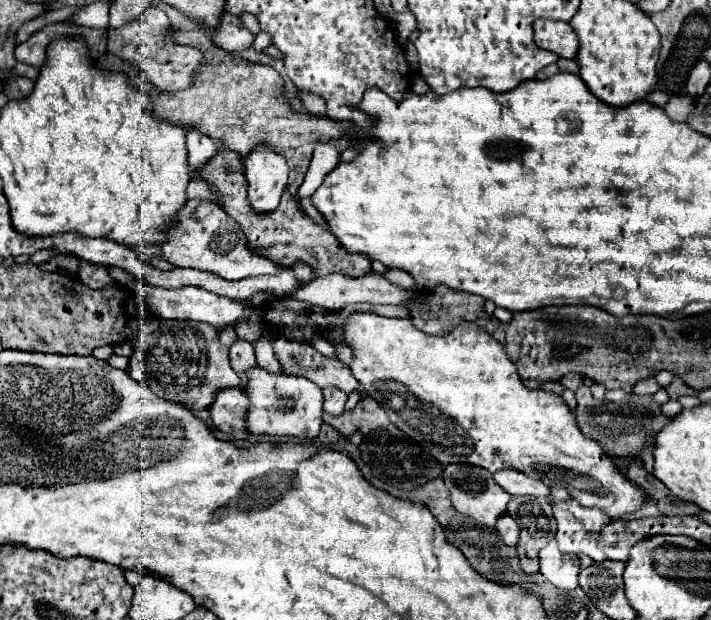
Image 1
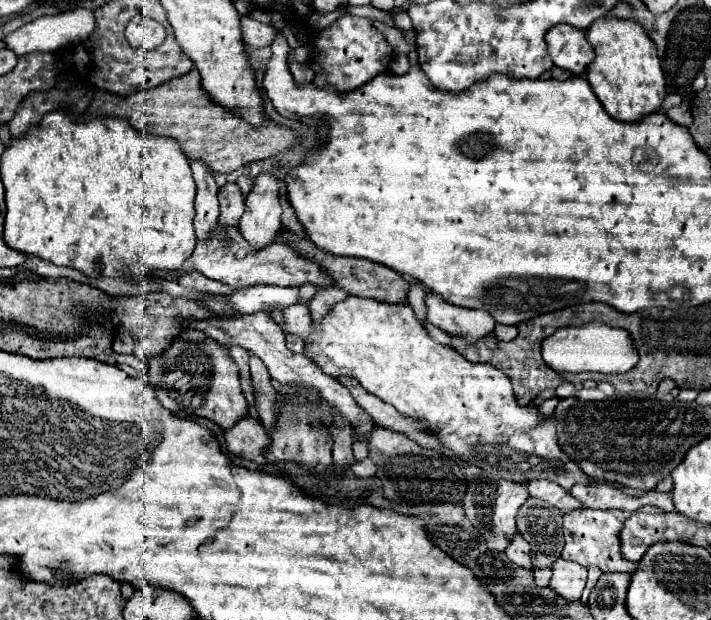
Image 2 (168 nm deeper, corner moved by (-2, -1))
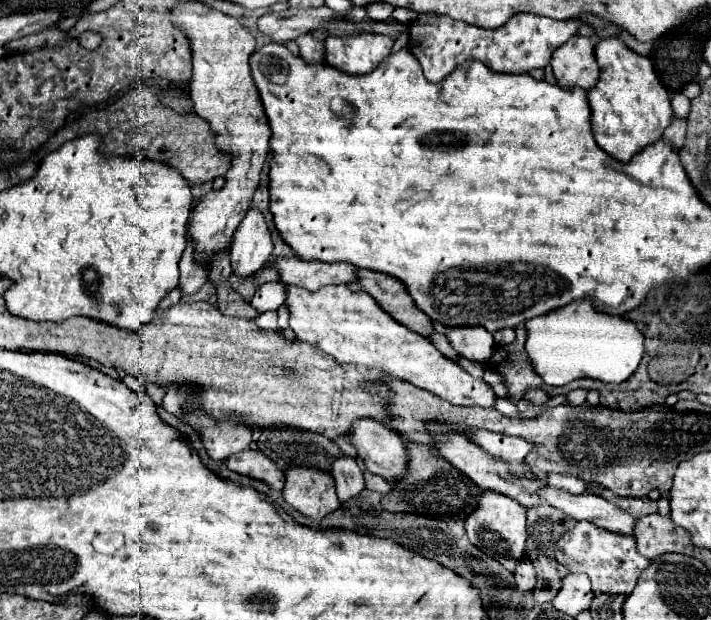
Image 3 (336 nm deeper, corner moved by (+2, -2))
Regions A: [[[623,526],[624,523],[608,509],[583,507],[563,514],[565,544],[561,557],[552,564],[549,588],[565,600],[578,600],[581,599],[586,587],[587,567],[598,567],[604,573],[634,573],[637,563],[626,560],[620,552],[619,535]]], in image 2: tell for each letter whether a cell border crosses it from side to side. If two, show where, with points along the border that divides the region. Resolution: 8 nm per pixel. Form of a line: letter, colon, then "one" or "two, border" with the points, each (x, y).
A: two, border (561, 556), (563, 559), (575, 561), (586, 567)

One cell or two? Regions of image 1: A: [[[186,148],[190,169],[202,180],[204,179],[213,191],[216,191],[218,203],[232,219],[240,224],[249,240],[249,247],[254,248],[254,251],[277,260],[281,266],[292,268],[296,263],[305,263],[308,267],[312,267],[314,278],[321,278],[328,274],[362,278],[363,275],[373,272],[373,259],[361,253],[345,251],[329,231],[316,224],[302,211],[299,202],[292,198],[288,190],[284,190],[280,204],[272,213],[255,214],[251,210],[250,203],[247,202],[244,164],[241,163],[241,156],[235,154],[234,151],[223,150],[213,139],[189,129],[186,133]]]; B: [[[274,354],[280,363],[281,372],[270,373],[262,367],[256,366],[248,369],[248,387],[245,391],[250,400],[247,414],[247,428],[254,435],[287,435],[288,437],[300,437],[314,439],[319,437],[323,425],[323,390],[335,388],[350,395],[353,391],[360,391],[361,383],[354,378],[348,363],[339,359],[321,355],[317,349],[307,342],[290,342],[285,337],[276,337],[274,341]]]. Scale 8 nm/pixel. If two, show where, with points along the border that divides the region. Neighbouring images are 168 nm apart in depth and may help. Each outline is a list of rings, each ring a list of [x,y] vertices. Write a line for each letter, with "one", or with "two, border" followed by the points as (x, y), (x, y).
A: two, border (219, 148), (211, 161), (195, 174)
B: two, border (281, 372), (302, 374), (309, 377), (322, 390)

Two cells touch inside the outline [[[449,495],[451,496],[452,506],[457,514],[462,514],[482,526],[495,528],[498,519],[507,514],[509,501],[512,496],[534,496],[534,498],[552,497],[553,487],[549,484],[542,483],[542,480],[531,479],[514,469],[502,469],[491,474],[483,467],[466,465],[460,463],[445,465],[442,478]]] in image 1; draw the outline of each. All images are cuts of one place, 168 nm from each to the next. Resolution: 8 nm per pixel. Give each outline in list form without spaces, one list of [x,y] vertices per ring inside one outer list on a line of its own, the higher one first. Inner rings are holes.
[[[460,463],[448,464],[445,465],[441,479],[444,479],[445,487],[449,489],[452,506],[454,506],[457,514],[462,514],[465,518],[469,518],[489,528],[495,528],[498,519],[502,515],[507,514],[507,508],[512,495],[504,491],[502,487],[499,487],[493,474],[483,469],[483,467]]]
[[[502,469],[493,474],[497,480],[498,486],[502,487],[512,496],[534,496],[534,498],[552,497],[553,487],[549,484],[542,483],[542,480],[531,479],[514,469]]]

